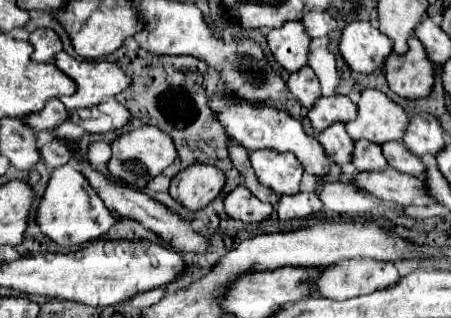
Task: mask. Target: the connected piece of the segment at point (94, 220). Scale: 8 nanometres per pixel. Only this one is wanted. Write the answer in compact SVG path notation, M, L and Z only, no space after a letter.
M64 164L56 168L48 180L48 186L42 194L40 206L36 210L36 224L40 226L40 232L54 240L58 246L82 246L86 242L98 240L108 234L112 226L118 224L118 220L110 214L110 210L104 206L104 202L96 196L92 200L92 188L88 192L86 188L88 180L76 170L72 164Z

